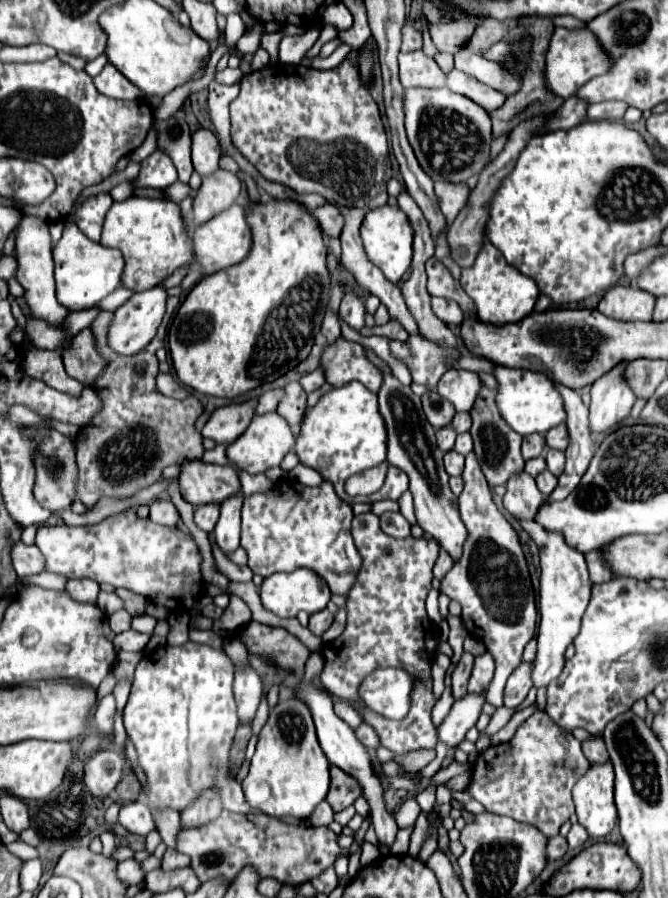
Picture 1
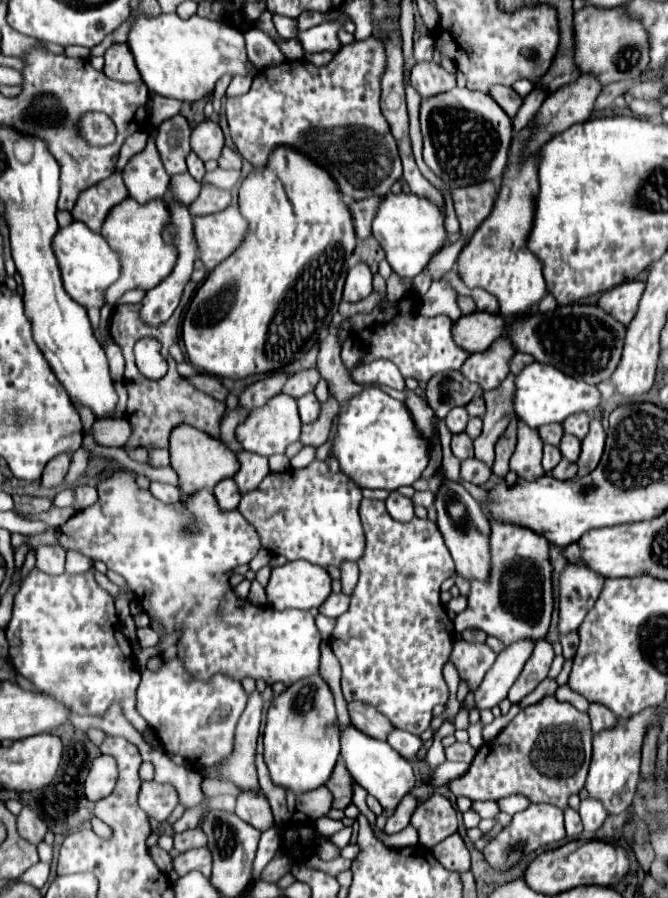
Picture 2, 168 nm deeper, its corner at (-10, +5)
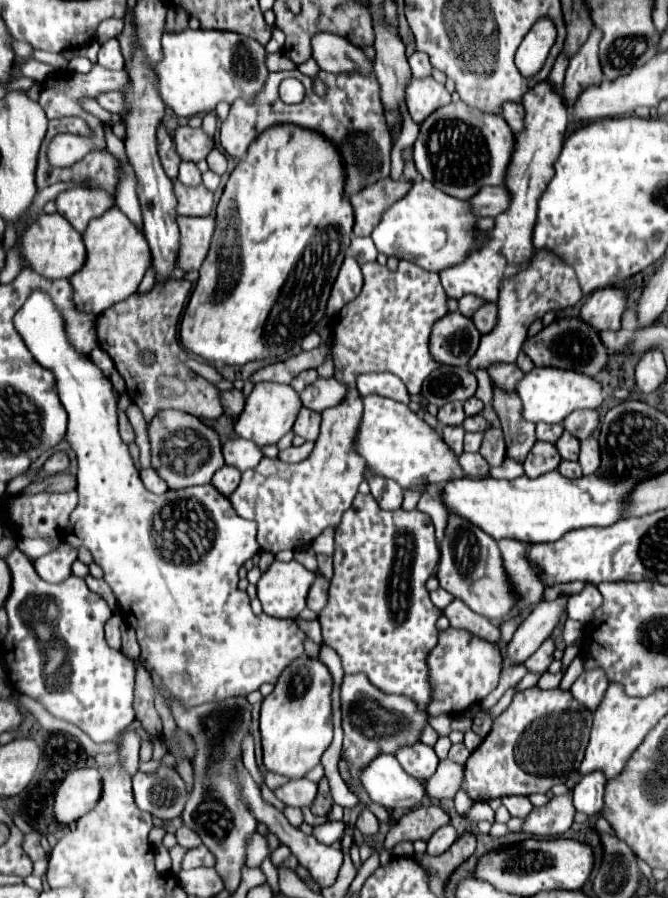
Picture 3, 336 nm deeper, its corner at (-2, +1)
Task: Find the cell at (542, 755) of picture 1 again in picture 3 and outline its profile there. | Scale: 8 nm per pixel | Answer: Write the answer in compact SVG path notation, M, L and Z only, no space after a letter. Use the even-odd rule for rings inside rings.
M533 686L529 690L515 694L509 708L493 720L493 728L485 736L481 746L475 752L471 752L465 764L461 790L467 792L473 802L487 802L493 798L503 798L513 794L517 796L547 794L553 786L565 784L567 778L579 770L589 742L591 722L593 722L593 714L587 708L583 708L579 702L575 702L569 692L563 692L559 688L539 690Z

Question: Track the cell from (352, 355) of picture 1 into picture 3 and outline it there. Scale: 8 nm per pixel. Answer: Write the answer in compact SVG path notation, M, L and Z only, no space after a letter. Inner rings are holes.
M367 372L357 378L357 390L361 396L367 394L379 394L391 400L397 400L401 404L409 404L409 392L405 384L389 372Z

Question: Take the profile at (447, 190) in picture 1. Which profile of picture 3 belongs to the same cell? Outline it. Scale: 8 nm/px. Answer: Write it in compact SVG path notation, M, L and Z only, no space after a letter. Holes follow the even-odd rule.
M483 186L471 200L471 212L481 218L481 216L489 216L495 218L497 214L505 212L509 206L509 192L505 190L505 186Z

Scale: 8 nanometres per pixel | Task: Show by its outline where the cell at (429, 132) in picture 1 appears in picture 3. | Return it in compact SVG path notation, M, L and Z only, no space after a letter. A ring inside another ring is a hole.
M461 100L437 108L421 122L421 132L413 144L415 168L441 192L469 200L483 186L501 186L513 154L513 132L499 114L485 114Z

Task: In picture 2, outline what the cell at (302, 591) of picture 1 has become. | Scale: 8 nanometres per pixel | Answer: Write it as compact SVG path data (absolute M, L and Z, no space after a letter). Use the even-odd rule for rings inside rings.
M293 560L279 568L273 568L267 584L267 600L269 606L275 610L319 608L329 594L331 594L331 576L327 574L327 570L323 566L315 566L305 560Z

